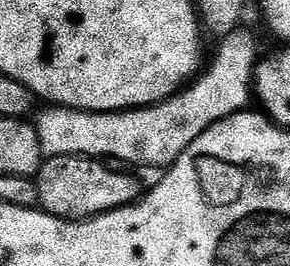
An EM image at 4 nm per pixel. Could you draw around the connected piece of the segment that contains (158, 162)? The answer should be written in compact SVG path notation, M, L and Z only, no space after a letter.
M242 24L220 39L218 46L221 47L209 71L207 66L192 85L158 105L112 112L69 110L54 105L45 108L35 118L42 155L112 160L114 163L126 162L129 166L172 166L187 148L191 148L191 144L195 144L195 140L199 140L199 136L203 136L203 132L207 132L207 128L250 109L255 98L253 74L257 70L259 53L257 38L247 26Z

